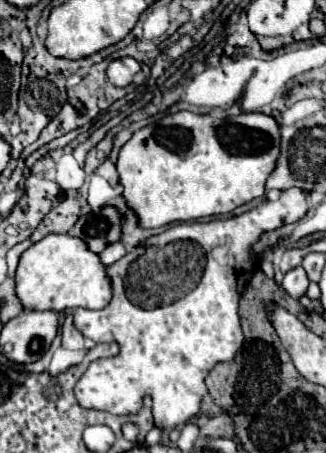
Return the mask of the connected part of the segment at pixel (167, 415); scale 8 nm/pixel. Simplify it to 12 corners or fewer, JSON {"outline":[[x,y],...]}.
{"outline":[[307,191],[179,223],[107,267],[113,299],[75,327],[121,353],[81,407],[159,429],[199,413],[245,338],[239,297],[263,231]]}

